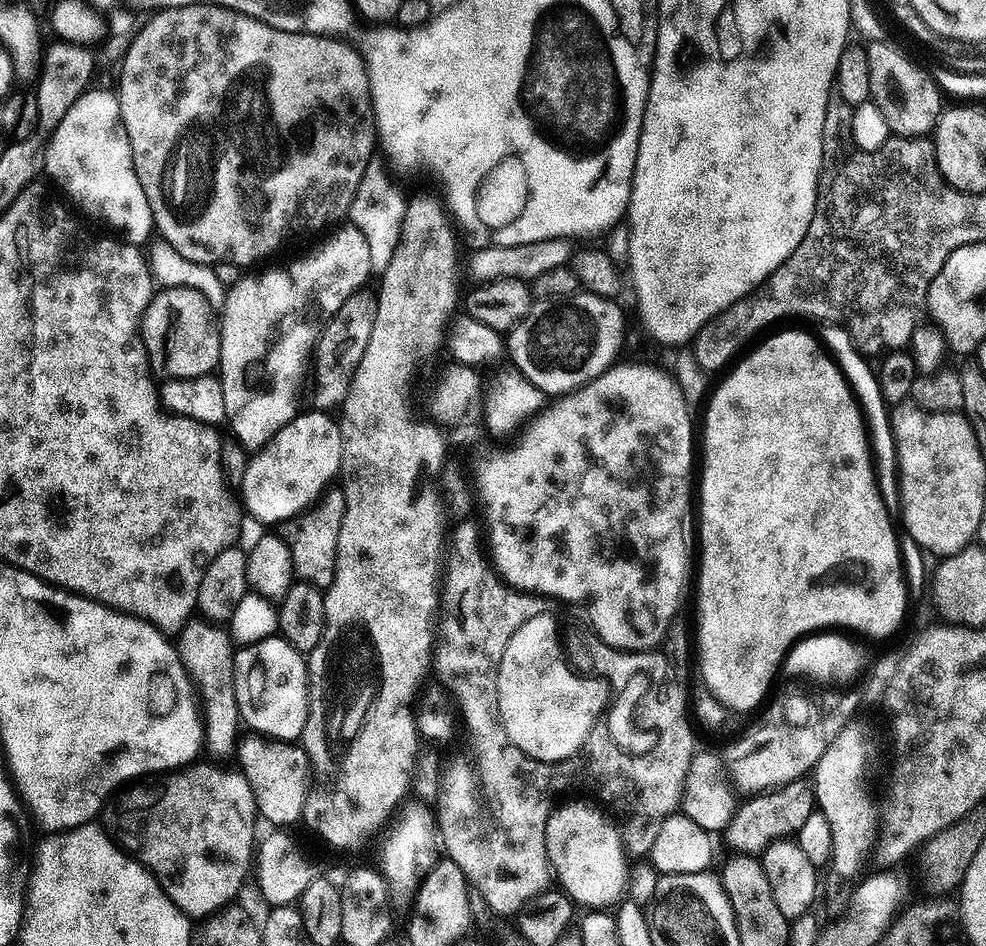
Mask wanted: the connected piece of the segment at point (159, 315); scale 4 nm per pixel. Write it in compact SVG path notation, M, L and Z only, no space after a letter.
M160 288L146 306L140 320L139 339L142 341L147 367L160 382L194 380L217 371L220 363L220 329L217 317L212 317L213 305L196 288Z

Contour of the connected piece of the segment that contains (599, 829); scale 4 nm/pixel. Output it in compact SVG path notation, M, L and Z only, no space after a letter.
M564 804L553 807L546 822L546 854L551 875L560 885L559 891L568 896L577 905L585 904L588 910L608 910L619 905L622 897L628 891L630 879L629 853L624 847L621 829L611 824L613 821L607 815L599 812L599 807L591 808L588 804Z

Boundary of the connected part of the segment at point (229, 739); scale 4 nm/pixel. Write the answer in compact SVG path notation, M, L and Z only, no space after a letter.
M190 618L182 626L182 630L175 637L174 643L176 646L176 652L180 655L180 661L184 664L184 668L187 669L189 675L192 677L193 683L195 684L199 697L202 699L202 712L206 717L206 748L207 751L212 751L216 756L228 756L237 751L238 748L238 735L236 736L236 731L241 731L242 721L240 719L240 711L238 710L238 698L236 697L236 654L237 649L232 648L232 636L227 632L227 627L221 626L219 623L210 621L205 618Z

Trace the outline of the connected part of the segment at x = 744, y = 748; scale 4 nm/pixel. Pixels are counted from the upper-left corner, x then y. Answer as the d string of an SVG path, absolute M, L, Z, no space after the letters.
M808 682L789 684L792 685L781 696L771 697L772 705L770 700L759 713L760 721L729 746L728 756L726 752L729 773L748 794L766 792L807 777L815 769L818 758L826 754L826 746L830 746L830 742L834 742L834 738L838 738L838 734L855 717L852 715L860 704L860 696L856 692L825 690Z

